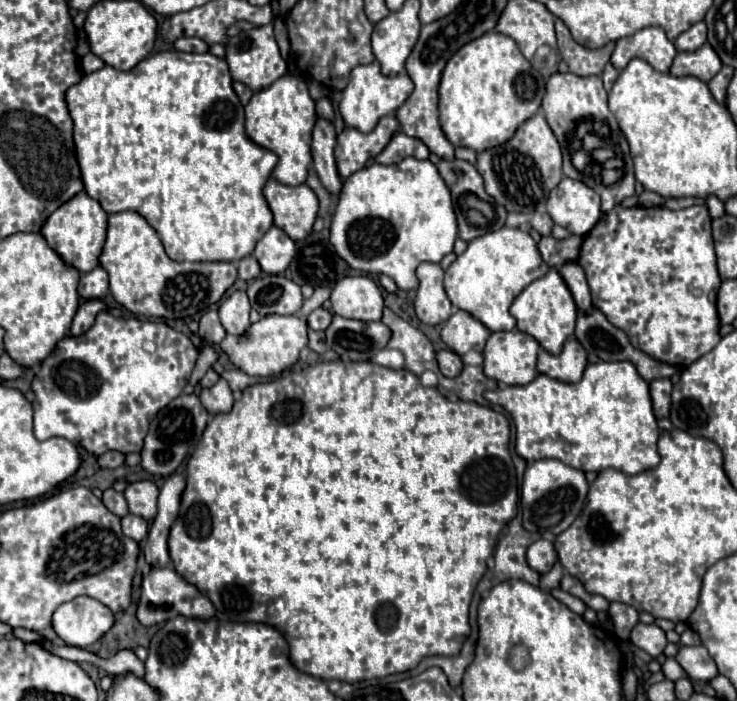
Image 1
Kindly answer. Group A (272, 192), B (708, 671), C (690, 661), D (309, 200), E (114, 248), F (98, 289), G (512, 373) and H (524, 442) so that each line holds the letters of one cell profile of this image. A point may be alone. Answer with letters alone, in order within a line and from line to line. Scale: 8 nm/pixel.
A D
B C
E
F
G
H

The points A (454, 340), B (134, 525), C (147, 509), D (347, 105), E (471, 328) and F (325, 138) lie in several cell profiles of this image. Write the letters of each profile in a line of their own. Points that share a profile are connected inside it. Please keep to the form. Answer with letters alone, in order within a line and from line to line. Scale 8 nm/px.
A E
B
C
D
F

